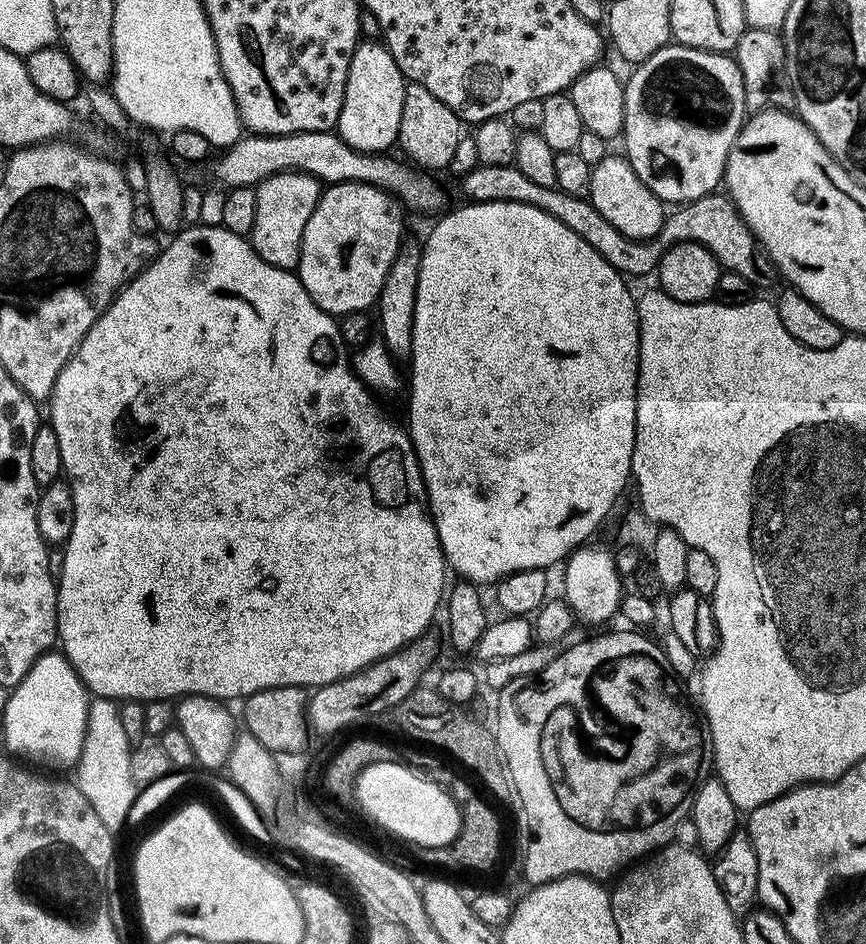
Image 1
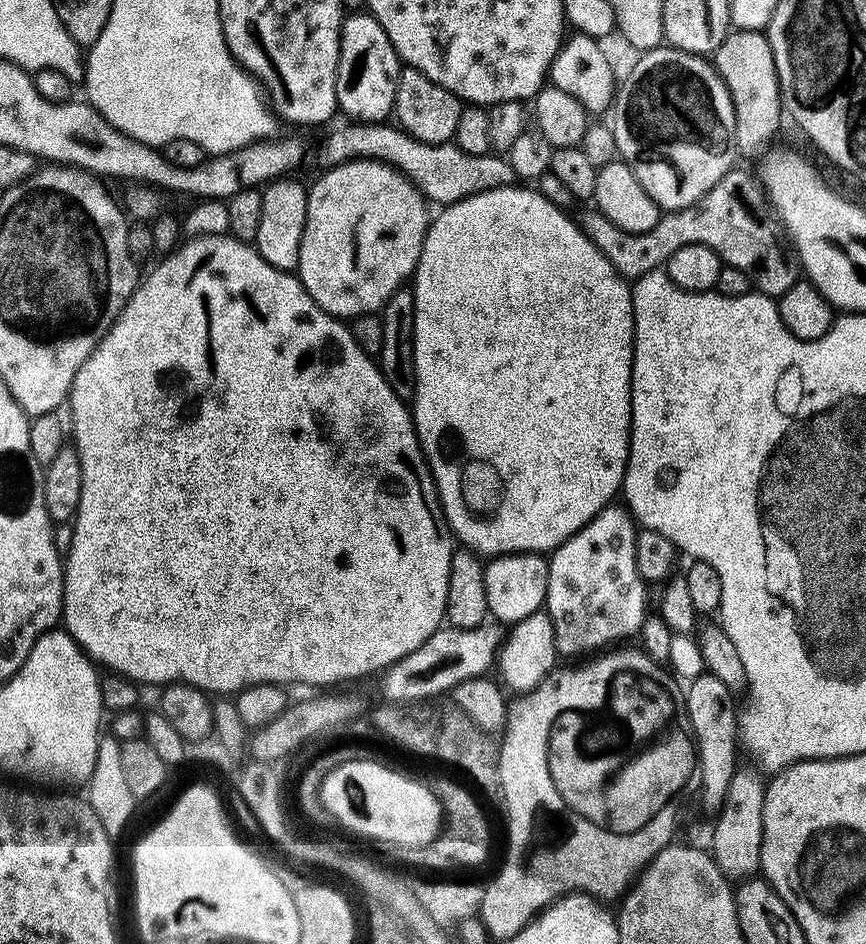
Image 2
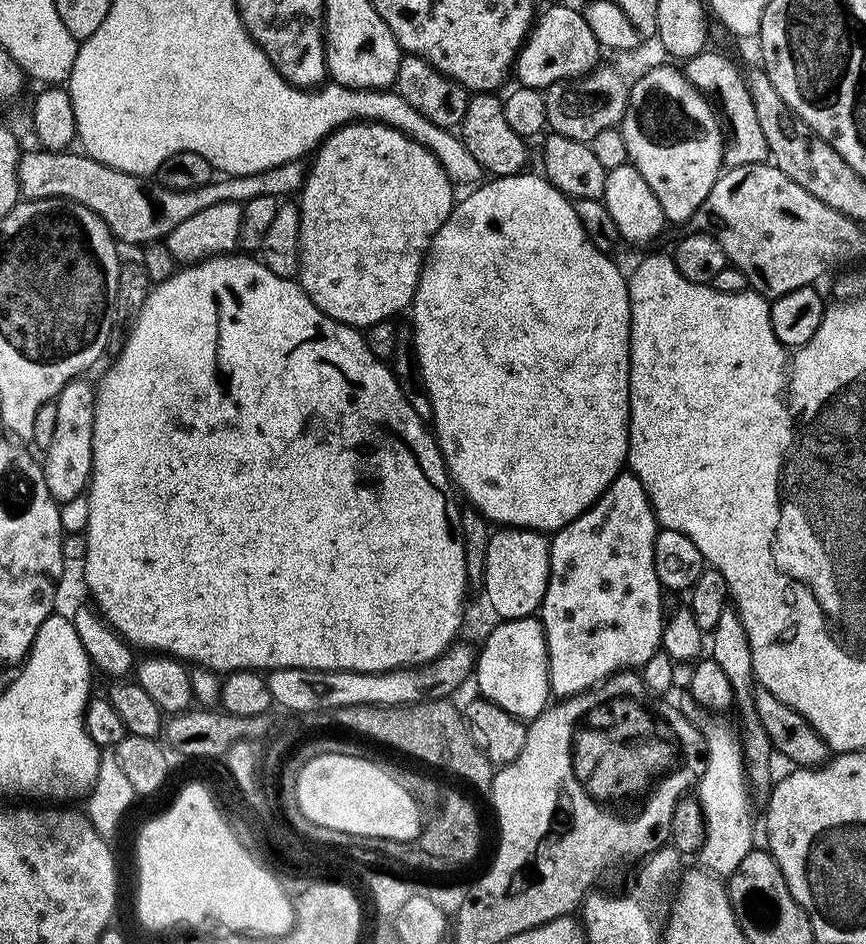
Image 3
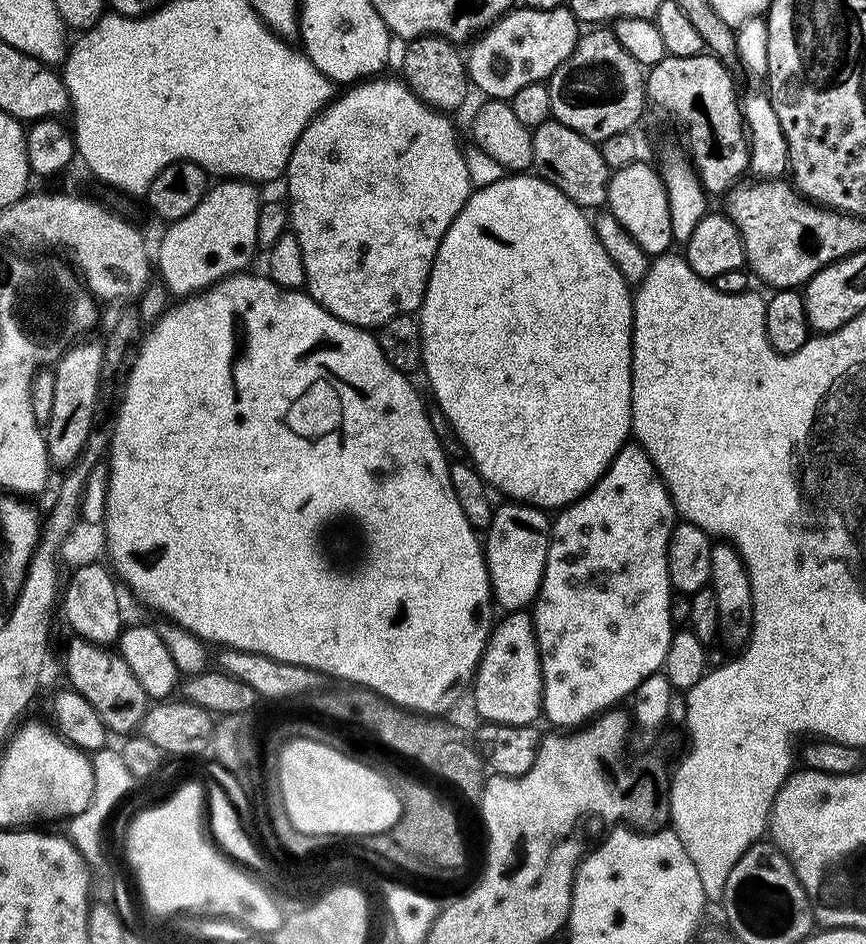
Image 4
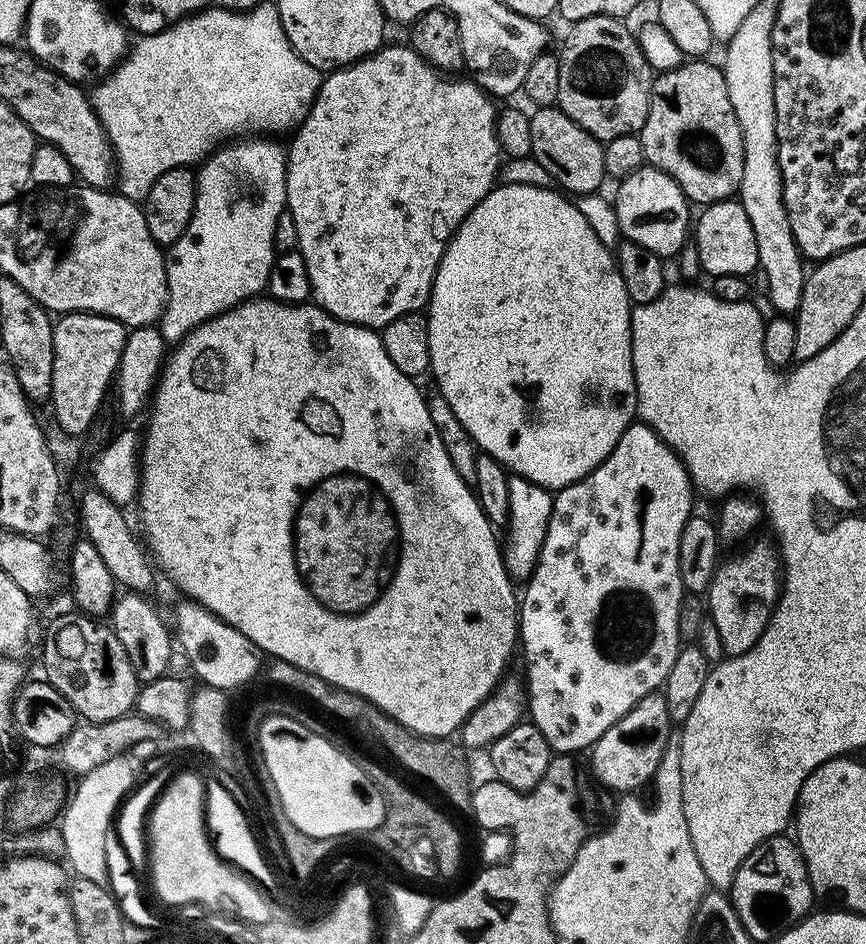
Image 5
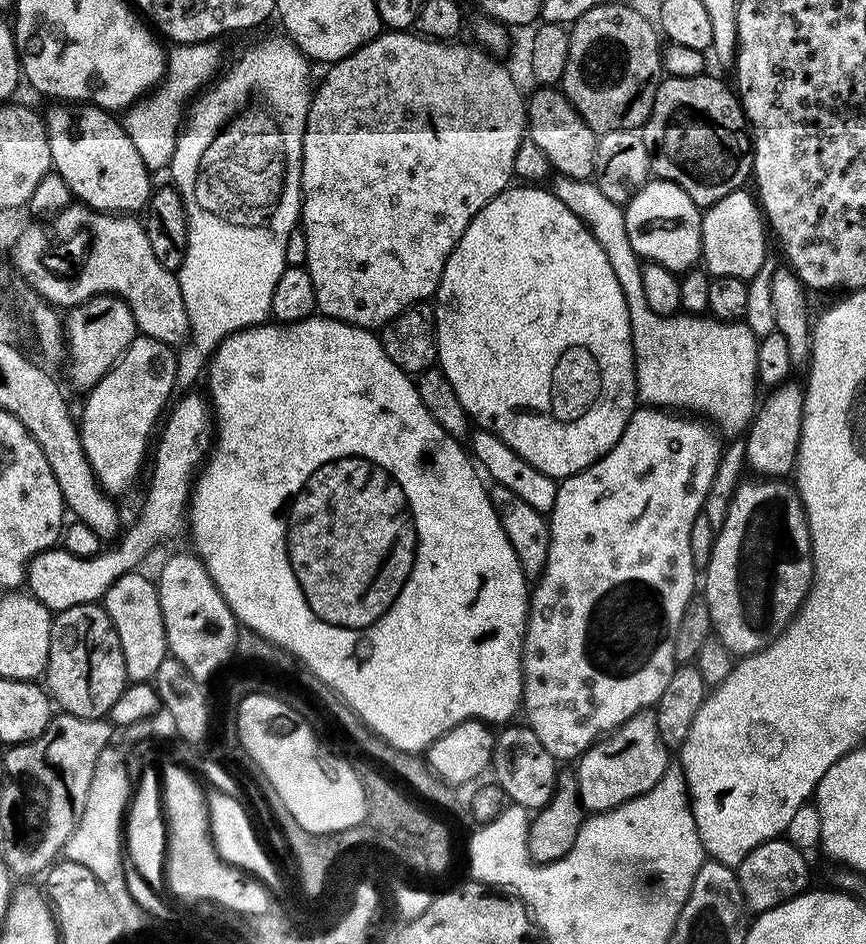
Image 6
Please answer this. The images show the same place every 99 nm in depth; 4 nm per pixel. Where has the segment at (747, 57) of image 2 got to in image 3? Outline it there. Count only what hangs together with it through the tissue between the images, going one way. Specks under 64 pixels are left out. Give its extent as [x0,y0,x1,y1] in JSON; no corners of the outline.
[682,50,769,168]

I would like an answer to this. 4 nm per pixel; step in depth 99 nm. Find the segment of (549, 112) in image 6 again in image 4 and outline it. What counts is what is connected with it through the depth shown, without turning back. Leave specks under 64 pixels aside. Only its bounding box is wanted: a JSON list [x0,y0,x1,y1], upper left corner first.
[531,118,610,210]

